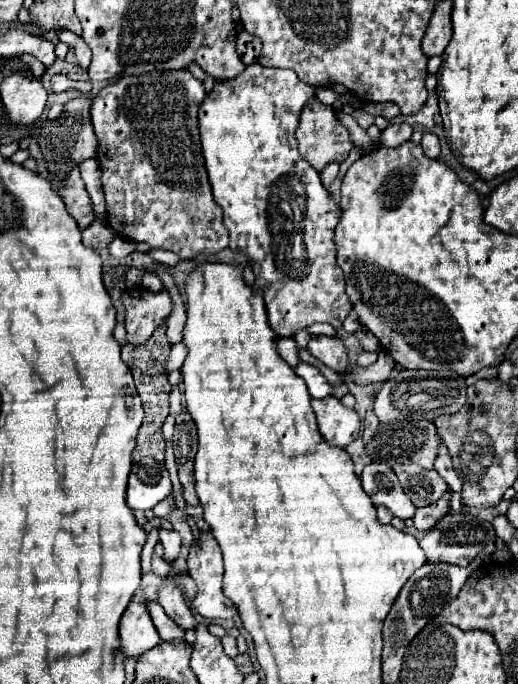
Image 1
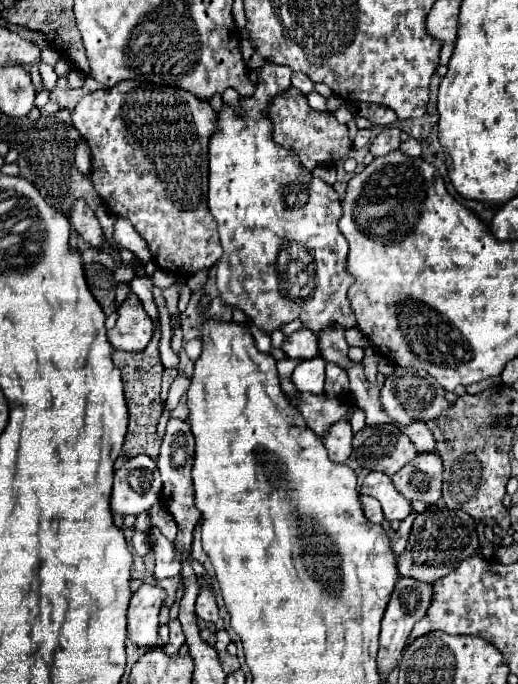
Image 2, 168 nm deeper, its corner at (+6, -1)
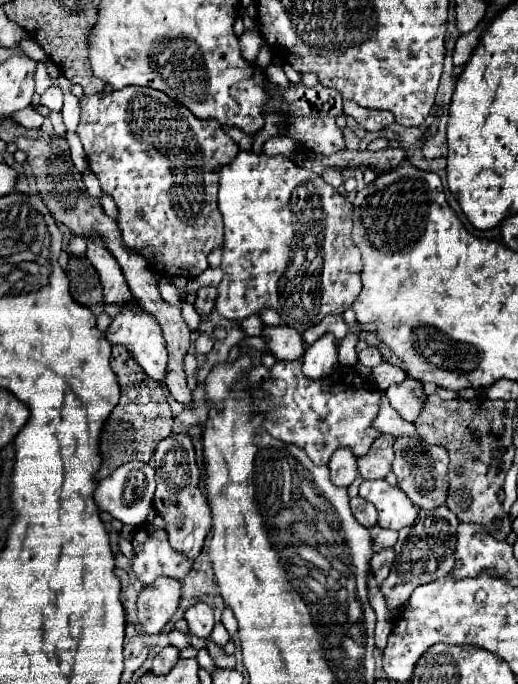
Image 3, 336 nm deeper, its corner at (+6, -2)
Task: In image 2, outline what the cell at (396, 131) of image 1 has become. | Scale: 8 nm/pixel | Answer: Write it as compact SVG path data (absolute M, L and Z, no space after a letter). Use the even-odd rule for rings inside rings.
M387 128L387 130L383 130L383 132L371 142L369 152L371 152L373 156L385 156L385 154L397 150L397 148L399 148L399 142L401 142L401 140L399 140L399 130L397 130L397 128Z

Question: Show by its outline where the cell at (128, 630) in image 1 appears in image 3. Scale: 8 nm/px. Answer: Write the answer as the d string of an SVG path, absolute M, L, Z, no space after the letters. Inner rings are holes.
M161 577L155 585L143 587L137 599L137 617L147 635L157 635L179 607L181 585L177 579Z

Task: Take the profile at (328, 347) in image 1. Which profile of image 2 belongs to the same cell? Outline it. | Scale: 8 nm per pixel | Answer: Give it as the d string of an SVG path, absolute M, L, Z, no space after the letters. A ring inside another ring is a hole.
M299 328L297 332L293 332L291 336L285 338L281 350L285 352L287 358L299 358L299 360L315 358L315 356L319 356L317 336L307 328Z

